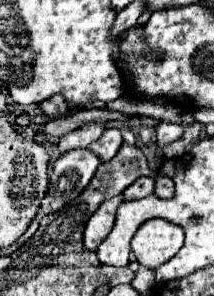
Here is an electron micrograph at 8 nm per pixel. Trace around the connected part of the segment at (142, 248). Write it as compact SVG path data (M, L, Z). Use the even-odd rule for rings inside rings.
M165 219L145 221L131 239L131 249L137 261L147 269L157 269L161 263L169 261L181 247L183 229Z

